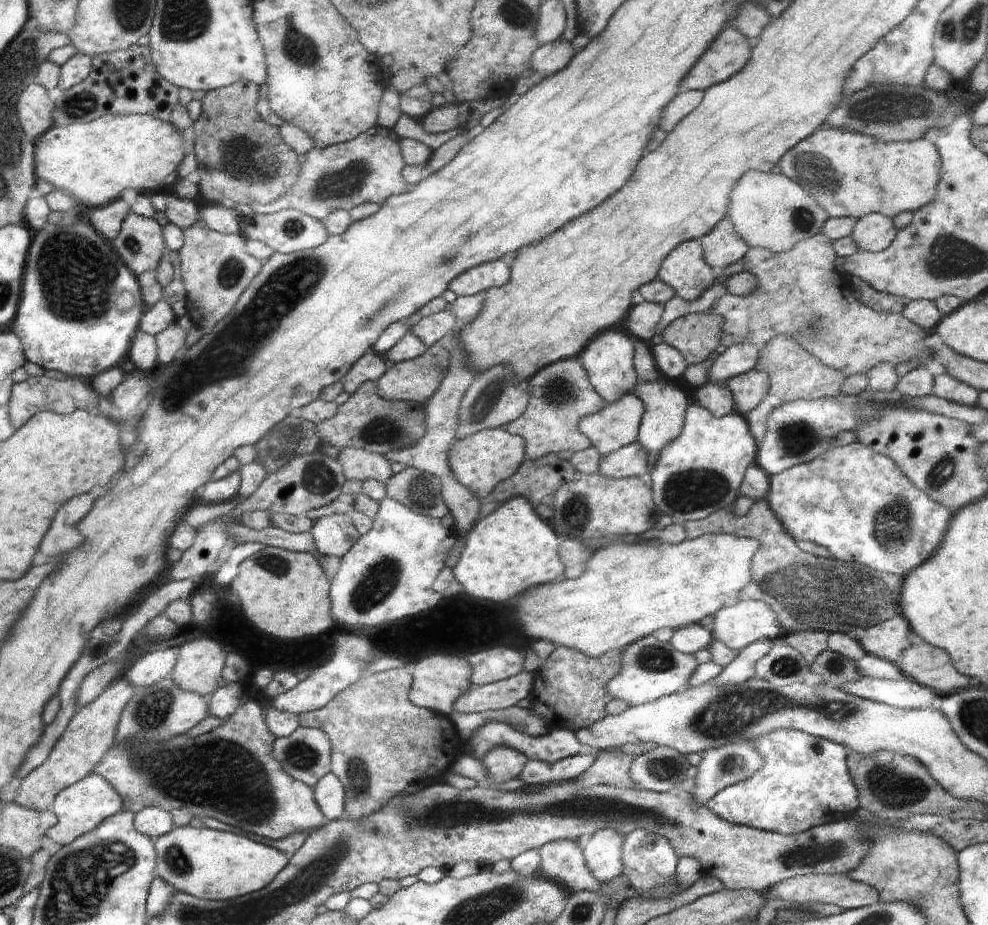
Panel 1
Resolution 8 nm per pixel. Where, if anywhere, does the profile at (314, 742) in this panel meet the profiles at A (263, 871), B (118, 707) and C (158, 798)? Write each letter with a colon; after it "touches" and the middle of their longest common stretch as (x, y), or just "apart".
A: apart
B: apart
C: touches (285, 769)

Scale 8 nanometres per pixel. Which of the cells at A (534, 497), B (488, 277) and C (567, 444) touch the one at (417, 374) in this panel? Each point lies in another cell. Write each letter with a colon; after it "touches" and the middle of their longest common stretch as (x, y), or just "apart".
A: apart
B: apart
C: apart

